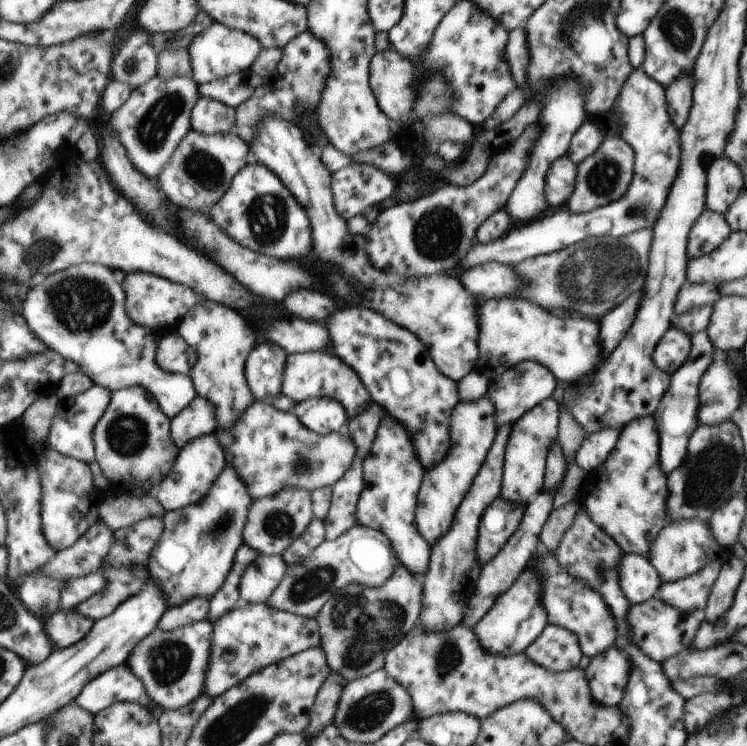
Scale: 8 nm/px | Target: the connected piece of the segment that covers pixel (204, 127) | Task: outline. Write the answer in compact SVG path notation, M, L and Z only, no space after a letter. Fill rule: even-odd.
M200 97L191 112L191 128L205 135L228 133L234 126L237 112L234 107Z

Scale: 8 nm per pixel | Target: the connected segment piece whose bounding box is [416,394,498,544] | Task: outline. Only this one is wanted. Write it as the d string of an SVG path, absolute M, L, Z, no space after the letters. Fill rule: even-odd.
M487 394L477 401L459 401L458 406L454 408L450 424L452 424L450 426L452 444L450 444L448 456L440 464L436 464L432 470L426 472L424 484L418 492L416 528L428 544L434 544L438 538L442 538L448 532L448 528L454 520L456 508L460 506L464 494L468 492L476 472L484 464L486 454L488 454L498 430L493 401Z

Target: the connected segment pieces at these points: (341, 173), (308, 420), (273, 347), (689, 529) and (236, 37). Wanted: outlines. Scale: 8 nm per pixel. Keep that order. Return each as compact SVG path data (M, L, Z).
M352 162L331 176L334 208L342 218L365 214L394 192L397 181L372 165Z
M330 398L304 399L296 403L292 411L306 428L323 435L338 432L348 419L342 404Z
M278 344L256 345L245 362L245 375L255 400L272 402L280 394L286 350Z
M681 520L662 527L649 548L648 560L662 583L677 581L697 573L713 560L726 558L725 550L711 535L708 521Z
M214 21L192 39L187 49L193 70L192 79L197 86L200 86L231 74L250 70L251 64L257 59L263 48L253 36Z

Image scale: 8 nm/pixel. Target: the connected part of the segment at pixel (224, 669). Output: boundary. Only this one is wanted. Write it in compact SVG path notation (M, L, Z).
M268 603L241 604L212 624L211 660L207 664L204 692L212 698L220 696L265 666L318 647L321 643L316 616L306 618L288 611L279 611Z

